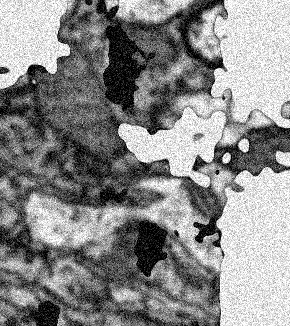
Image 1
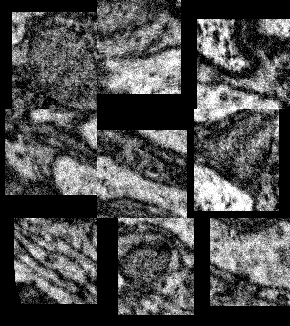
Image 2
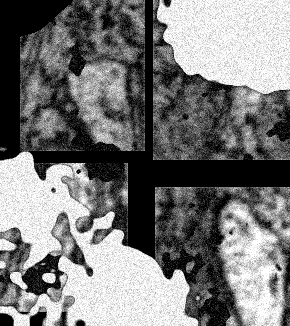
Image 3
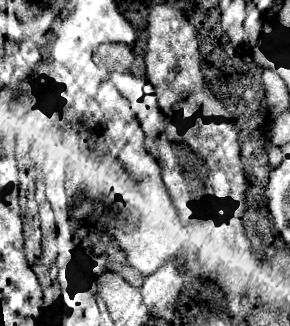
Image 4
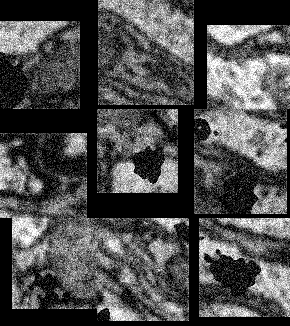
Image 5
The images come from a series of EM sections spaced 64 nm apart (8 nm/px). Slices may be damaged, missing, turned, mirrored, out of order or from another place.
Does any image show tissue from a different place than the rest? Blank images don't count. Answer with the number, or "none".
4

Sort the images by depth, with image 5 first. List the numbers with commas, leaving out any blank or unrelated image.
5, 2, 1, 3

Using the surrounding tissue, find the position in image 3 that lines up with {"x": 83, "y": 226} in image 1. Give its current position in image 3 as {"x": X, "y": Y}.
{"x": 101, "y": 120}

